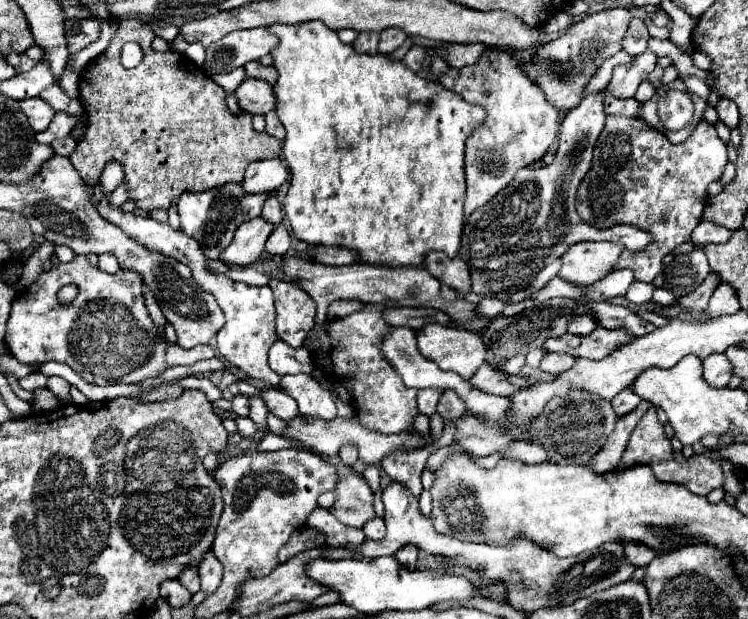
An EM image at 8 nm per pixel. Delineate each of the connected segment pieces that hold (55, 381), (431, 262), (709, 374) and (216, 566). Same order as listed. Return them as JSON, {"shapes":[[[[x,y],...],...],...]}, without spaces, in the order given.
{"shapes":[[[[48,377],[48,389],[62,401],[70,403],[70,383],[60,377]]],[[[430,251],[426,257],[426,269],[458,293],[466,295],[472,289],[468,265],[460,257],[450,259],[444,251]]],[[[715,353],[702,361],[704,379],[710,383],[710,387],[726,387],[732,377],[732,365],[724,353]]],[[[208,551],[208,555],[200,561],[200,579],[202,579],[202,591],[212,595],[220,581],[222,581],[222,563],[216,559],[216,555],[212,551]]]]}

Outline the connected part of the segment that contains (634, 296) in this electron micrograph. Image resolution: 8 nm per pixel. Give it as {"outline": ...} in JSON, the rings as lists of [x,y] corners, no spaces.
{"outline":[[[634,281],[624,299],[630,301],[630,303],[636,303],[636,305],[642,305],[642,303],[650,303],[652,301],[652,293],[654,293],[654,283],[642,283],[642,281]]]}

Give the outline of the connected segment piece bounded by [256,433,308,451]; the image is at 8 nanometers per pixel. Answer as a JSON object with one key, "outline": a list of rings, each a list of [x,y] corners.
{"outline":[[[268,433],[268,435],[256,445],[258,451],[280,451],[280,449],[286,448],[308,450],[308,448],[300,445],[300,443],[289,439],[282,439],[280,435],[274,435],[274,433]]]}

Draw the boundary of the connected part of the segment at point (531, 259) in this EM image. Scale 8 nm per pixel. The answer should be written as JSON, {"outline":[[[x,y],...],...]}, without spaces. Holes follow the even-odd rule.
{"outline":[[[646,49],[642,55],[632,57],[630,63],[618,65],[614,69],[614,77],[610,85],[580,101],[572,111],[568,111],[560,125],[560,139],[558,139],[558,153],[554,163],[540,167],[524,167],[516,173],[516,179],[492,199],[484,207],[476,209],[466,225],[462,235],[462,245],[490,245],[502,247],[502,255],[490,259],[490,289],[496,289],[498,299],[508,299],[508,295],[526,289],[534,283],[536,275],[542,271],[542,265],[558,259],[572,243],[580,241],[622,241],[628,251],[644,251],[654,239],[646,231],[632,227],[632,225],[614,225],[608,229],[598,229],[580,219],[576,213],[576,191],[590,171],[592,151],[596,139],[604,127],[604,93],[614,93],[616,97],[634,97],[638,85],[648,79],[648,75],[656,67],[656,55]],[[504,277],[504,279],[500,279]],[[502,283],[502,291],[500,291]]]}

